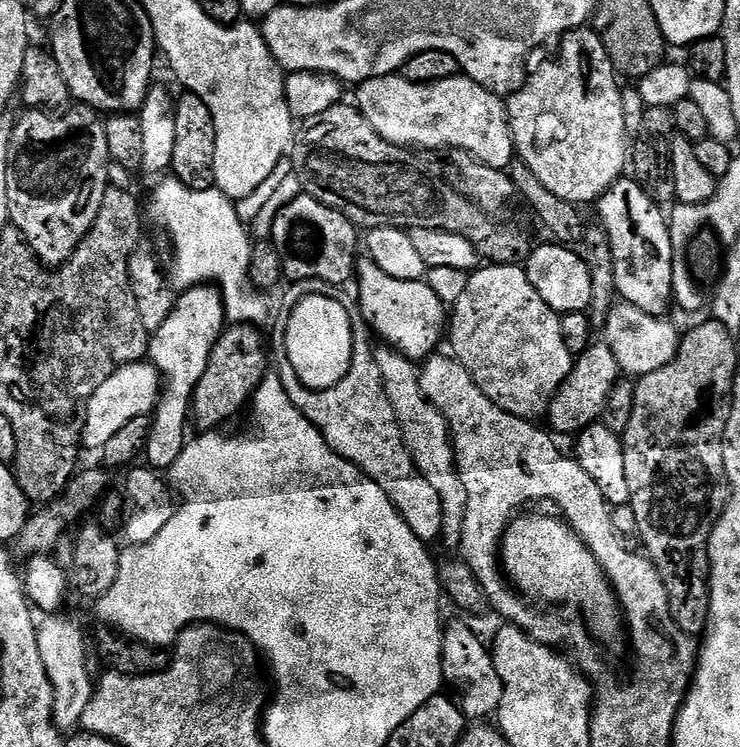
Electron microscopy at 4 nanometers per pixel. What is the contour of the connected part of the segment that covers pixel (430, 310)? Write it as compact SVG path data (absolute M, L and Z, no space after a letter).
M364 258L357 263L354 273L355 283L360 283L360 296L358 303L363 315L364 321L368 324L369 329L377 337L381 336L383 343L387 347L393 348L395 352L401 352L406 359L413 362L423 362L437 351L436 348L446 336L446 305L430 290L430 286L424 280L395 280L386 274L372 260Z

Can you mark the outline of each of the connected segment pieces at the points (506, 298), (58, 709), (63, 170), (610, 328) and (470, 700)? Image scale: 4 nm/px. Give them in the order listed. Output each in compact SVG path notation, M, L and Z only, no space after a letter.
M521 265L483 266L469 275L465 292L452 306L448 324L451 353L499 409L536 420L547 413L574 363L562 336L561 315L539 297Z
M48 614L39 621L38 654L42 656L48 681L54 694L54 722L57 728L75 729L80 723L82 714L86 714L86 706L92 696L93 683L88 682L88 670L84 666L84 642L79 628L61 614Z
M68 106L63 110L33 108L21 111L8 133L8 218L11 227L23 236L41 264L55 270L70 259L98 218L98 210L110 186L108 147L101 113L87 106Z
M628 301L613 303L608 321L602 329L603 339L609 350L618 358L620 370L629 377L639 378L654 370L662 370L676 357L676 351L680 348L681 333L676 333L674 325L664 316L650 315L649 312L634 306Z
M452 624L443 629L440 646L444 684L452 687L451 695L464 711L465 717L472 722L484 722L495 717L502 700L502 680L498 678L498 670L494 670L489 645L483 644L472 633L470 625Z

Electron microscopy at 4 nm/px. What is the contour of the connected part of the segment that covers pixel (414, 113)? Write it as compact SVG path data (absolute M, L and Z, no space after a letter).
M399 74L379 76L365 80L357 92L360 92L355 100L358 111L374 126L376 133L391 144L409 150L461 148L486 166L503 169L514 159L505 101L463 74L433 84L415 84Z

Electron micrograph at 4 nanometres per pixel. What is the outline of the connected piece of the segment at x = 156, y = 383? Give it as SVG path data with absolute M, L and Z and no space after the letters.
M148 362L119 365L116 372L110 374L110 378L106 378L106 382L102 382L102 386L98 386L98 390L94 390L94 394L88 399L88 406L84 410L84 426L82 429L83 447L85 449L103 450L106 442L110 442L110 438L114 438L114 434L118 434L118 430L122 430L122 426L126 426L126 422L130 422L130 418L148 416L160 397L161 385L160 373Z

